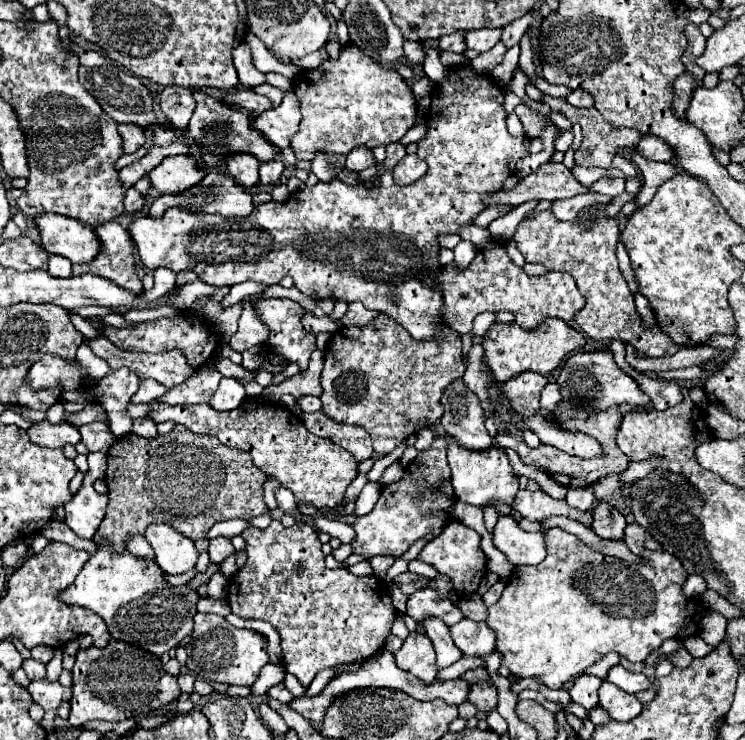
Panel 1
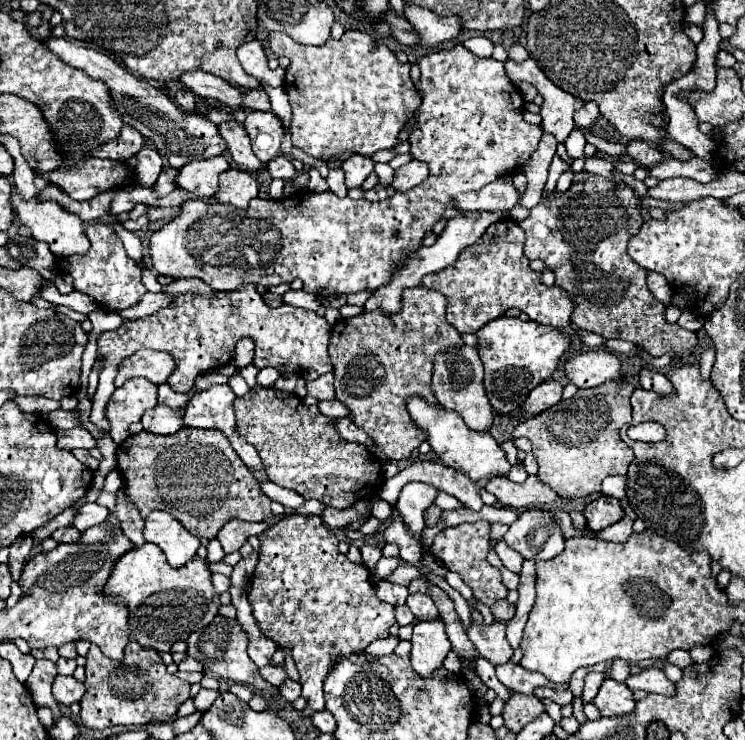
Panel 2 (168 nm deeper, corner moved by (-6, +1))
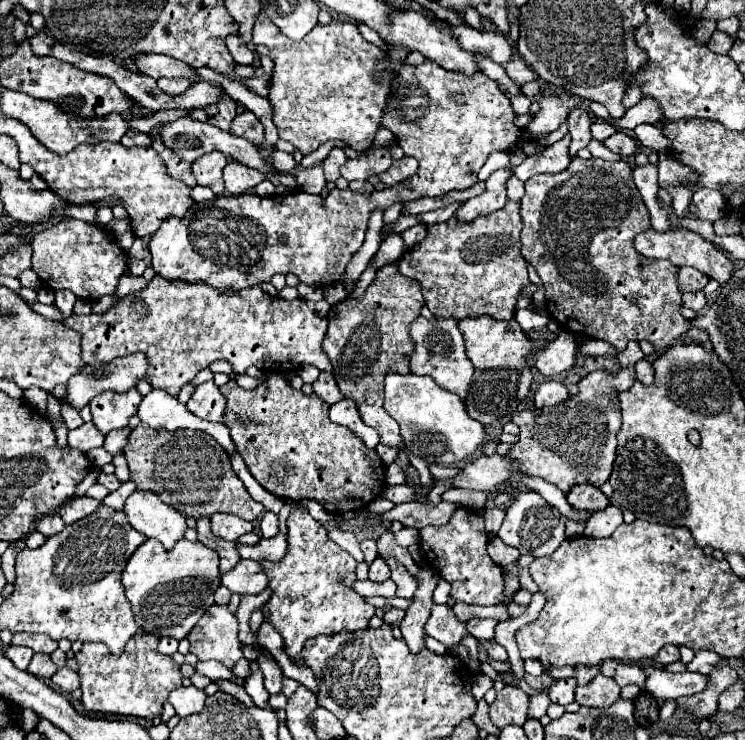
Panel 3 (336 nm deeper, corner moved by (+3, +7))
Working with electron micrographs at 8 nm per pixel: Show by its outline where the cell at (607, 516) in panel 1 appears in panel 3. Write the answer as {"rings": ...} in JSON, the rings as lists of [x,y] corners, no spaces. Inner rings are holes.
{"rings":[[[575,485],[569,491],[567,501],[573,509],[589,511],[589,513],[597,513],[597,511],[609,507],[609,499],[595,485]]]}

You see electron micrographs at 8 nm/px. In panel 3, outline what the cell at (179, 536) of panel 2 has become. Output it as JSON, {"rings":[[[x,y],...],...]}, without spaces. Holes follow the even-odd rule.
{"rings":[[[133,491],[123,507],[133,529],[143,533],[147,539],[157,539],[169,551],[177,541],[185,537],[185,517],[165,505],[151,491]]]}

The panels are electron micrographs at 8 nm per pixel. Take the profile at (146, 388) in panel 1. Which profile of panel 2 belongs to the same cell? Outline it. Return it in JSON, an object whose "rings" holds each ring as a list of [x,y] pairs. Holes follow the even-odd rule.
{"rings":[[[130,379],[118,387],[108,405],[106,405],[106,419],[110,423],[110,437],[116,445],[120,445],[130,433],[128,427],[138,423],[146,409],[156,405],[156,385],[146,383],[146,379]]]}

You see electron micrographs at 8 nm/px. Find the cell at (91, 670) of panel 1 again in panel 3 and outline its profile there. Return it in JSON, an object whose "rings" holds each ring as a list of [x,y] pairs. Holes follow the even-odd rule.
{"rings":[[[137,633],[129,639],[125,651],[115,657],[103,643],[83,643],[81,651],[75,653],[81,677],[81,703],[91,713],[113,713],[155,719],[163,713],[167,695],[181,687],[179,665],[157,651],[159,637]]]}

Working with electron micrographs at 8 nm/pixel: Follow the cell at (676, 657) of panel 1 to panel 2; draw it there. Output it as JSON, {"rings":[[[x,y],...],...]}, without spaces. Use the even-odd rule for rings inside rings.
{"rings":[[[676,649],[676,651],[672,651],[672,653],[666,657],[666,661],[668,661],[668,663],[672,663],[672,665],[676,665],[676,667],[680,667],[680,669],[684,669],[684,667],[692,665],[690,653],[688,653],[688,651],[684,651],[684,649]]]}

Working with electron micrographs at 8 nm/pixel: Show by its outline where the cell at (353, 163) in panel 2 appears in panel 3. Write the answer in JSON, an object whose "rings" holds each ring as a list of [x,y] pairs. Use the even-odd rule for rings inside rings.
{"rings":[[[337,147],[331,149],[331,153],[329,153],[327,159],[323,161],[325,179],[327,179],[327,181],[337,181],[337,179],[341,177],[339,169],[341,169],[341,165],[345,165],[345,161],[347,161],[347,155],[345,155],[343,149],[337,149]]]}

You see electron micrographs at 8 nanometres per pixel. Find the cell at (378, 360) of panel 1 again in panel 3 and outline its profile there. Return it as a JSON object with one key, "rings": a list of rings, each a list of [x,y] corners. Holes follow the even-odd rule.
{"rings":[[[385,265],[361,299],[345,299],[333,305],[327,315],[329,327],[323,351],[333,363],[333,377],[339,391],[357,405],[365,403],[367,393],[367,425],[379,433],[383,445],[399,451],[405,449],[405,441],[399,437],[397,421],[383,409],[383,379],[389,369],[409,373],[409,357],[415,349],[413,339],[409,337],[409,325],[421,315],[423,305],[421,283],[401,275],[395,265]]]}

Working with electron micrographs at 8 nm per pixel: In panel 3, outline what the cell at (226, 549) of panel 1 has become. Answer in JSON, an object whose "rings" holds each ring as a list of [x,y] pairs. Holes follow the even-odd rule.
{"rings":[[[229,513],[211,515],[211,527],[213,527],[213,535],[225,541],[237,541],[243,533],[253,531],[253,525],[249,521],[239,519],[237,515],[229,515]]]}

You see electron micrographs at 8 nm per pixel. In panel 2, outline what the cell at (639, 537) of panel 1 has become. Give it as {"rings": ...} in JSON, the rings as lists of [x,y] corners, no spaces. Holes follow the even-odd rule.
{"rings":[[[622,517],[618,523],[614,523],[614,525],[606,527],[606,529],[602,529],[602,531],[598,531],[598,535],[594,535],[594,537],[600,539],[600,541],[622,543],[622,541],[626,541],[628,535],[632,533],[632,523],[634,523],[634,521],[632,521],[630,517]]]}

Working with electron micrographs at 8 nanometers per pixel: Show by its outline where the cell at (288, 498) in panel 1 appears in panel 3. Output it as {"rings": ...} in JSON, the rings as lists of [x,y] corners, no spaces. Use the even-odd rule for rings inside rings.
{"rings":[[[205,381],[195,387],[195,393],[187,401],[187,409],[197,415],[199,419],[213,421],[213,423],[223,423],[223,413],[225,413],[225,397],[221,395],[219,387],[213,381]]]}

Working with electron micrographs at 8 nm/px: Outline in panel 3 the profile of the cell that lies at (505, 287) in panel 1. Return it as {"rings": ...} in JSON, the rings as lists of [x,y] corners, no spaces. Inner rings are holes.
{"rings":[[[507,201],[497,213],[477,217],[471,223],[449,219],[429,227],[427,237],[407,249],[397,267],[405,277],[417,279],[423,285],[425,303],[435,317],[455,321],[479,315],[511,319],[517,299],[531,285],[525,259],[519,253],[519,233],[519,201]]]}

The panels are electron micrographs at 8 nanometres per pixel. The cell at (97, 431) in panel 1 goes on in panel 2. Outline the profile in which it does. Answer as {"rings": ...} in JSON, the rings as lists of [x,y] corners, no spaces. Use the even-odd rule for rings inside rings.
{"rings":[[[242,285],[234,291],[214,291],[214,295],[198,295],[198,293],[184,293],[178,295],[168,307],[160,309],[158,313],[138,319],[126,321],[116,331],[102,333],[98,337],[98,355],[102,359],[100,365],[100,381],[98,391],[94,395],[94,405],[90,413],[90,421],[98,425],[104,433],[108,433],[106,421],[106,405],[110,395],[114,393],[114,379],[118,375],[118,367],[130,355],[134,355],[140,347],[150,347],[158,351],[166,351],[174,357],[174,371],[166,381],[174,391],[188,393],[192,389],[194,379],[214,367],[222,367],[232,361],[236,343],[244,337],[254,341],[254,359],[252,365],[256,369],[274,367],[286,369],[284,373],[304,373],[308,369],[316,369],[320,375],[332,371],[332,363],[328,357],[328,343],[330,343],[332,327],[326,323],[324,317],[318,317],[314,311],[298,309],[292,305],[282,303],[280,307],[272,309],[266,305],[262,295],[256,291],[254,285]]]}

